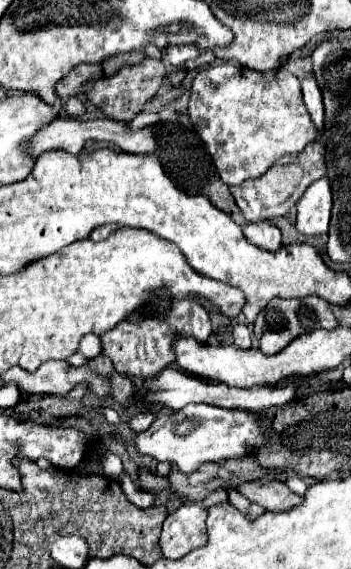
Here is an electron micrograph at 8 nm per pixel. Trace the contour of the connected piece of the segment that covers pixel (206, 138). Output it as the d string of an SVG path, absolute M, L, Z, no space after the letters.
M227 61L209 67L193 79L193 95L189 101L189 117L197 127L201 141L213 157L221 181L227 185L237 185L245 179L255 179L267 173L267 169L283 155L299 155L305 145L319 137L319 129L313 125L301 97L301 85L293 73L287 69L275 69L269 73L257 73L245 69L235 61Z

